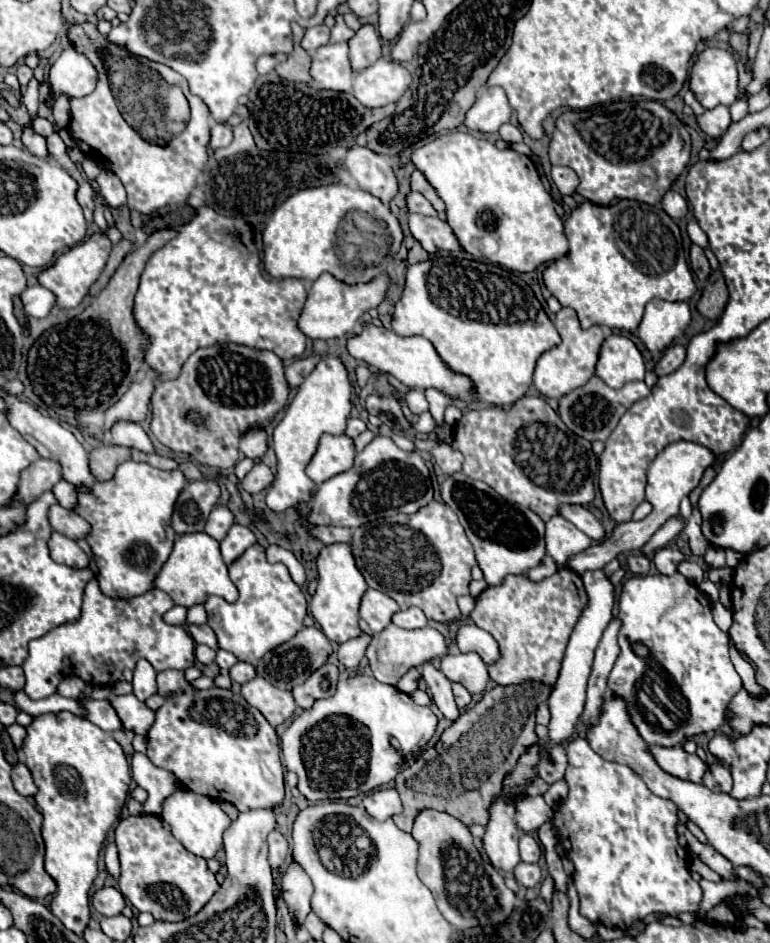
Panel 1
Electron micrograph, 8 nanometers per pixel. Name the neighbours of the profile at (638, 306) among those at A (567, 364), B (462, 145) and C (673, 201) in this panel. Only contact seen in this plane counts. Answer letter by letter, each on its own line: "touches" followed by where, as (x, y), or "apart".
A: touches (579, 319)
B: touches (567, 244)
C: touches (667, 213)

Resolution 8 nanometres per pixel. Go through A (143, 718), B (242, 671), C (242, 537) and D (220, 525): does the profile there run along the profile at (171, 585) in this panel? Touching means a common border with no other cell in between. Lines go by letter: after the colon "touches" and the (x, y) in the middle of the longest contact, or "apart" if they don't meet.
A: apart
B: apart
C: touches (221, 554)
D: touches (211, 536)

